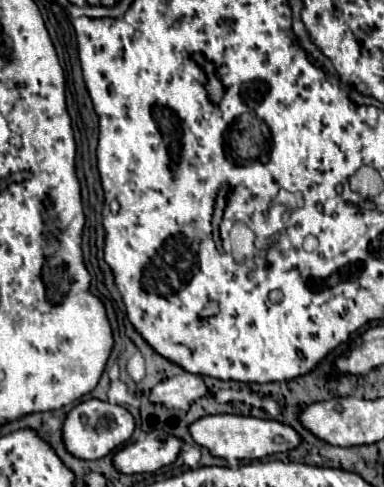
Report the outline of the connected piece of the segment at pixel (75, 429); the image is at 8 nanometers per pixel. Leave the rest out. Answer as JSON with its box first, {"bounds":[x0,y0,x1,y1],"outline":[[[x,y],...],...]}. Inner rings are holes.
{"bounds":[63,399,135,459],"outline":[[[89,399],[75,405],[63,421],[63,443],[65,449],[79,459],[101,459],[113,449],[121,447],[133,433],[135,419],[121,405],[111,405],[101,399]]]}

